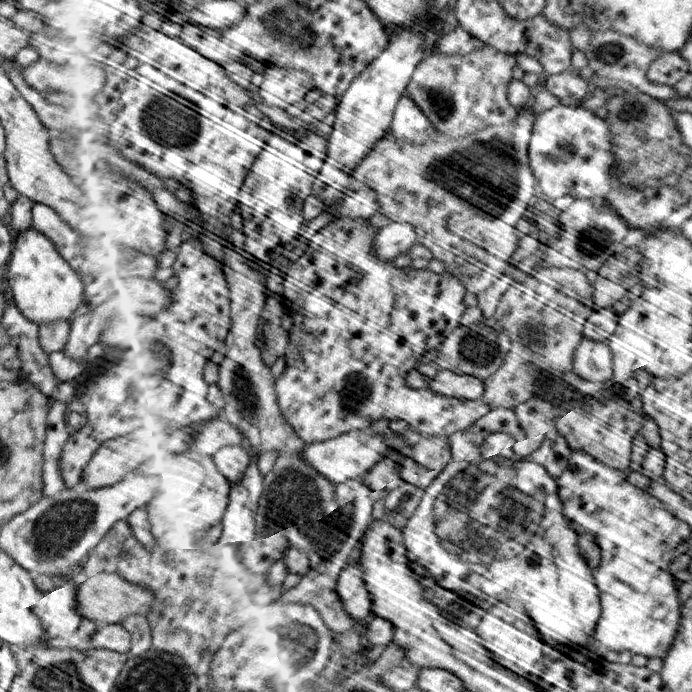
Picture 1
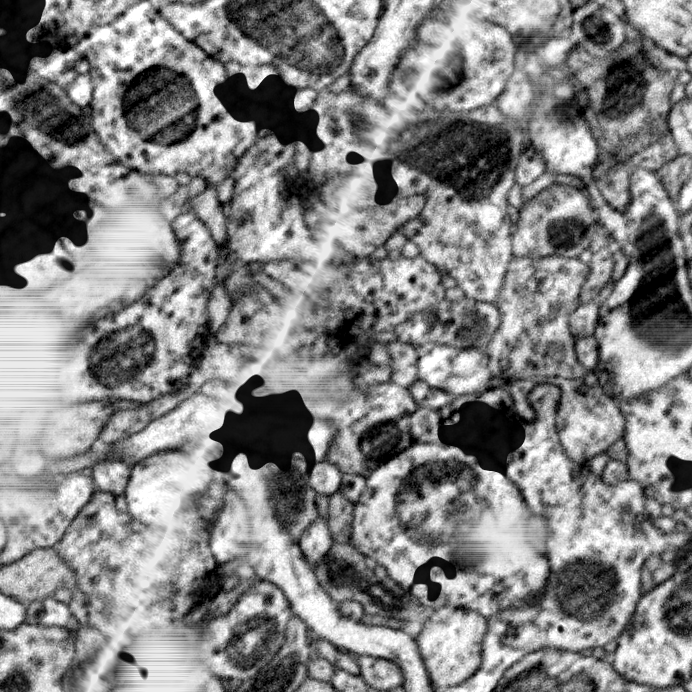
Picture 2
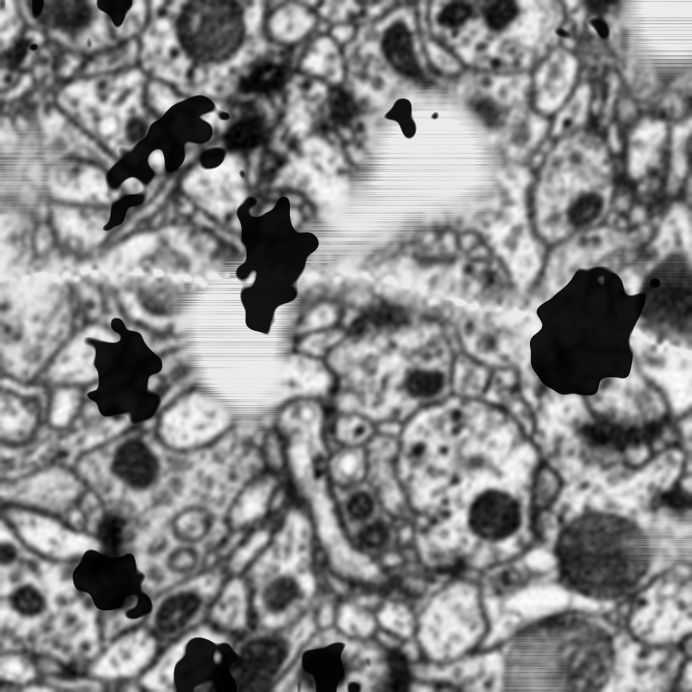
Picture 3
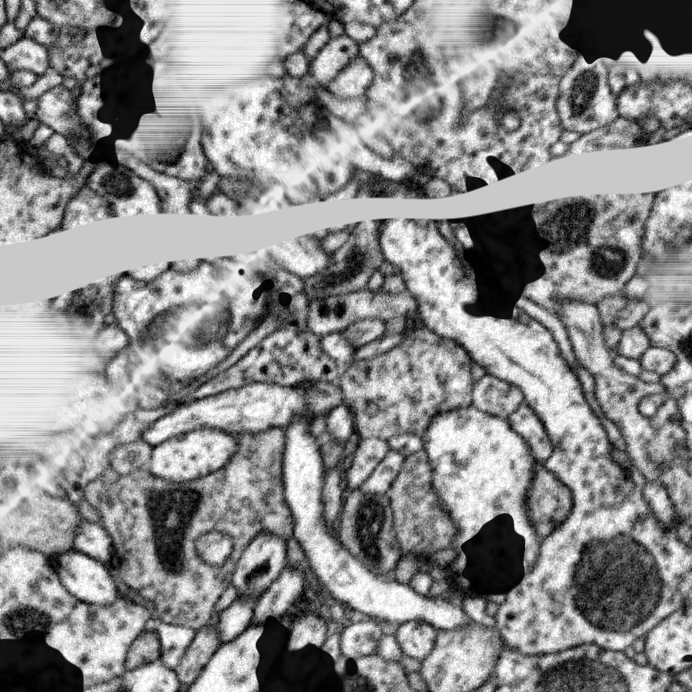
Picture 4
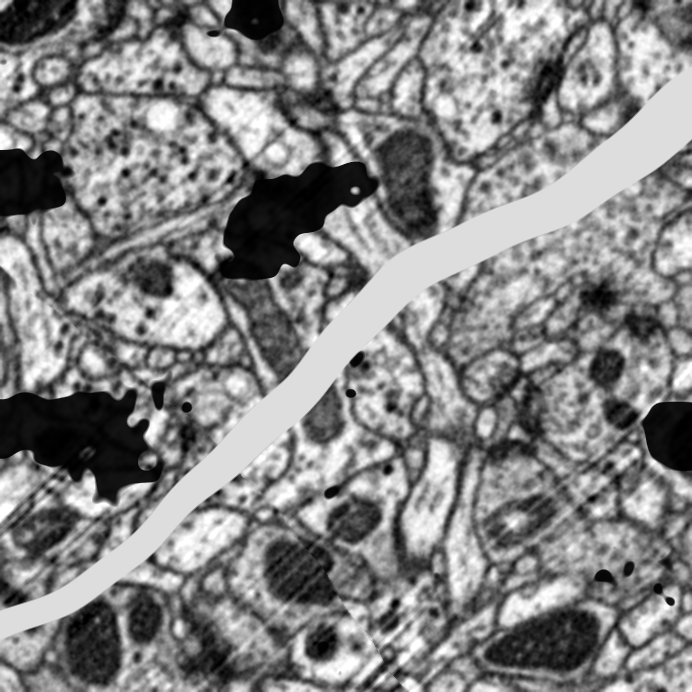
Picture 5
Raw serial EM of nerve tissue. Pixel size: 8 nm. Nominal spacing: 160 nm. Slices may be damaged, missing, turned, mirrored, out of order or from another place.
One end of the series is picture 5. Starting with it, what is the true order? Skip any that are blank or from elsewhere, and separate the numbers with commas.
5, 4, 3, 2, 1

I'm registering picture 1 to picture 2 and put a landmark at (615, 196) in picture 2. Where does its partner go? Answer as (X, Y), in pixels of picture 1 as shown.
(620, 213)

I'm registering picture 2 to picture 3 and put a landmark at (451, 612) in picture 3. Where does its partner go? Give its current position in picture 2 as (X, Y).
(431, 656)

